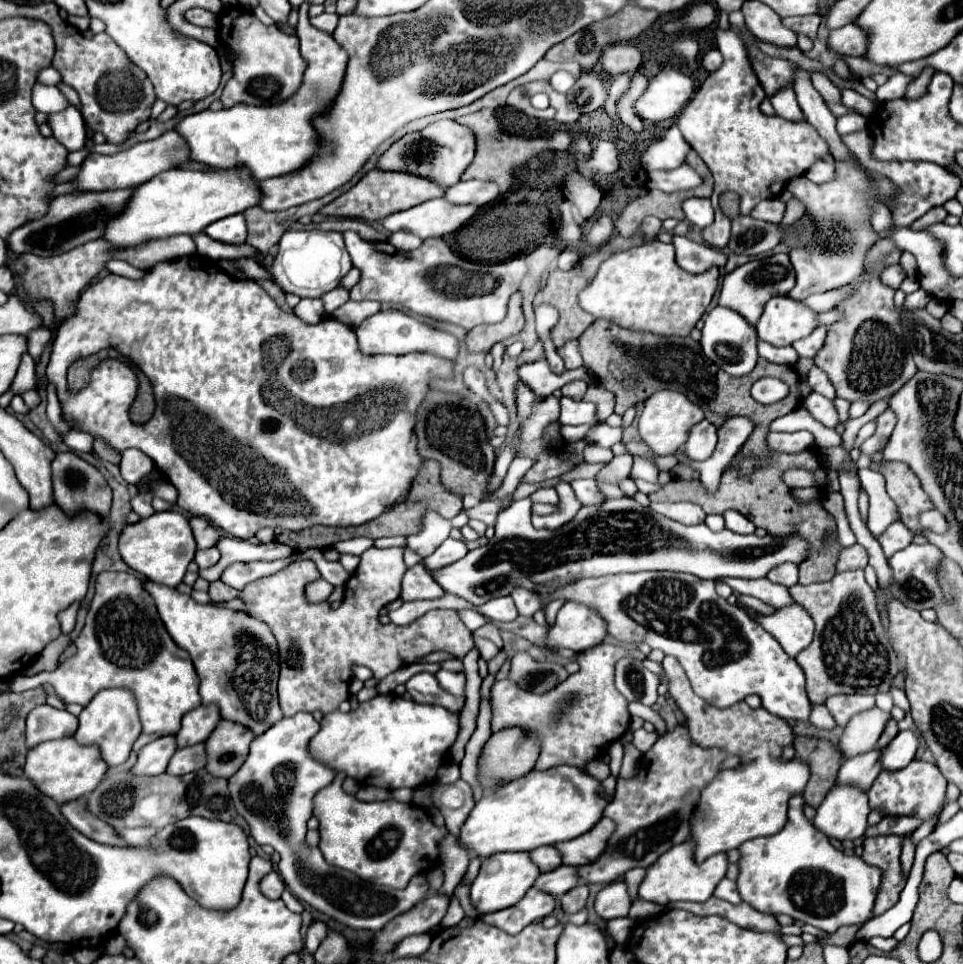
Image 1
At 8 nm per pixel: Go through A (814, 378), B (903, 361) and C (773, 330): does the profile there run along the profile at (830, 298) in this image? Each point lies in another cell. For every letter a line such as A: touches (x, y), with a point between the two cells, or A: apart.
A: apart
B: touches (845, 296)
C: touches (809, 307)

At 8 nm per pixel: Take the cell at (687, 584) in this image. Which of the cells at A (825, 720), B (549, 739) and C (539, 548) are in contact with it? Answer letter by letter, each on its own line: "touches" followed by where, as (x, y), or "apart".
A: touches (810, 713)
B: touches (620, 643)
C: touches (632, 572)

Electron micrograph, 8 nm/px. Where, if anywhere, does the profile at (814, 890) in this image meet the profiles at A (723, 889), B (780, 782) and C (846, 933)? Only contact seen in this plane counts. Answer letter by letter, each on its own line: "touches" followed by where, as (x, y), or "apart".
A: touches (737, 890)
B: touches (780, 829)
C: touches (844, 925)

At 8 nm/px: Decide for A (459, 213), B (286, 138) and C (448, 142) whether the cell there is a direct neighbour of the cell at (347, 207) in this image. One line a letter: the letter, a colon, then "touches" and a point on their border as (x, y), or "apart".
A: touches (411, 207)
B: apart
C: touches (413, 175)

